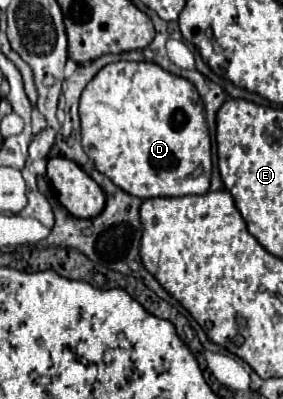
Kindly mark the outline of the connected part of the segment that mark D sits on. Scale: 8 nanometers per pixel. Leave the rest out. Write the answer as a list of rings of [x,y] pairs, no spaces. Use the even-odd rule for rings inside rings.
[[[116,62],[104,66],[84,88],[80,98],[82,146],[92,158],[96,170],[106,174],[124,192],[146,198],[174,198],[188,194],[206,194],[210,188],[212,152],[210,134],[204,116],[204,104],[196,88],[154,62]]]

